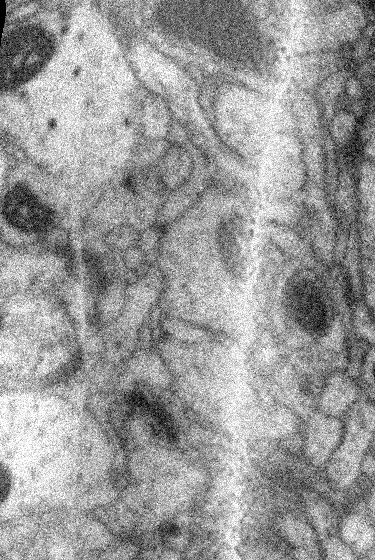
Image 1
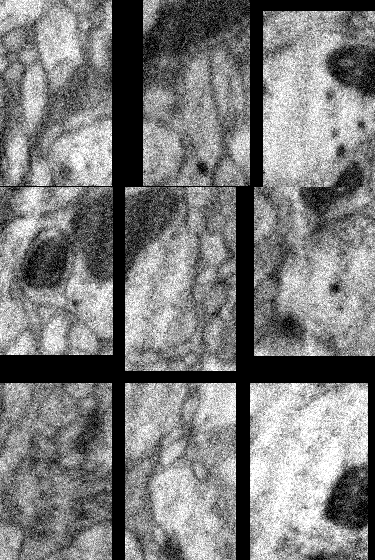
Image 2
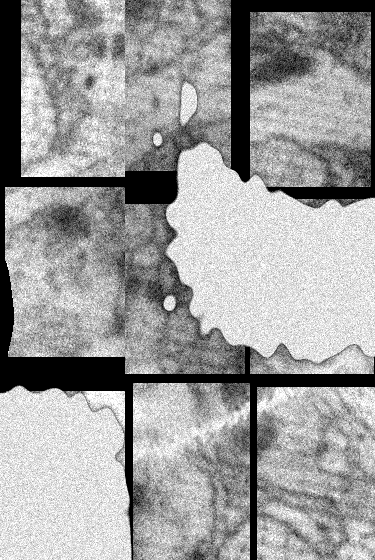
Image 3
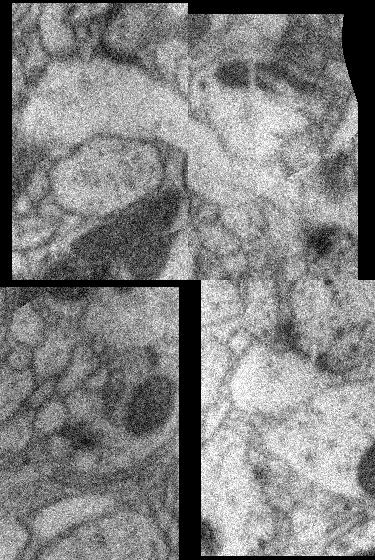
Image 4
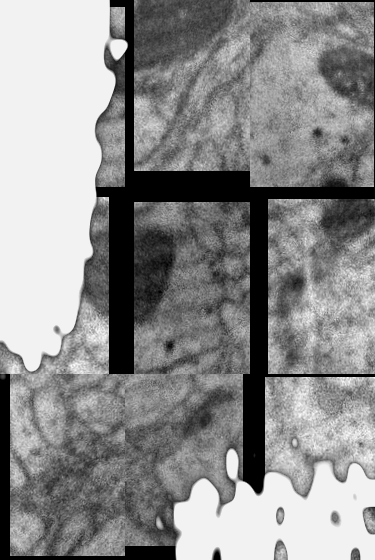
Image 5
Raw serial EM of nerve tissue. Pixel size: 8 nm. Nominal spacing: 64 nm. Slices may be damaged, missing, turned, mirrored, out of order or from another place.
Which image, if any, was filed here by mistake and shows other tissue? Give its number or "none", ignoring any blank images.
none

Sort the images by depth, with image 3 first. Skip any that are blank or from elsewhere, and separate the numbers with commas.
3, 4, 2, 5, 1

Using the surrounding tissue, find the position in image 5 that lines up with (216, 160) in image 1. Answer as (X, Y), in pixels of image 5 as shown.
(169, 161)

